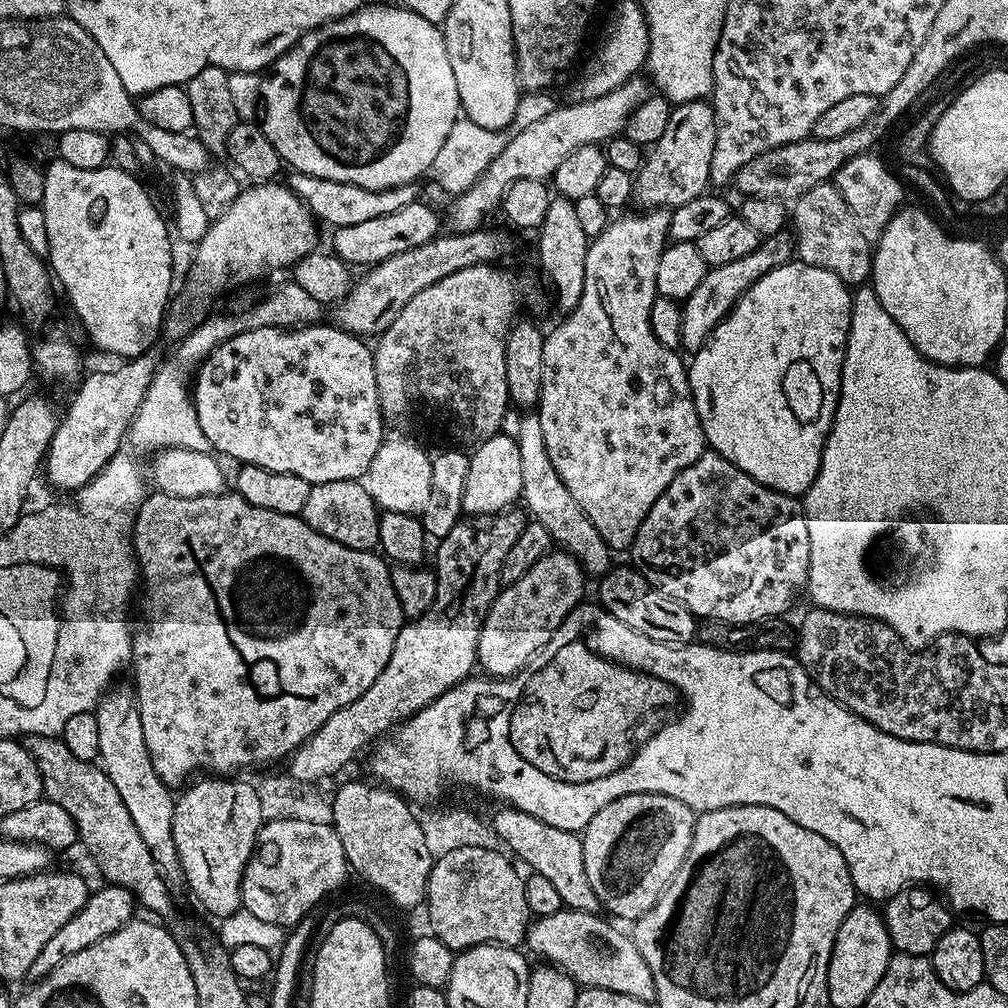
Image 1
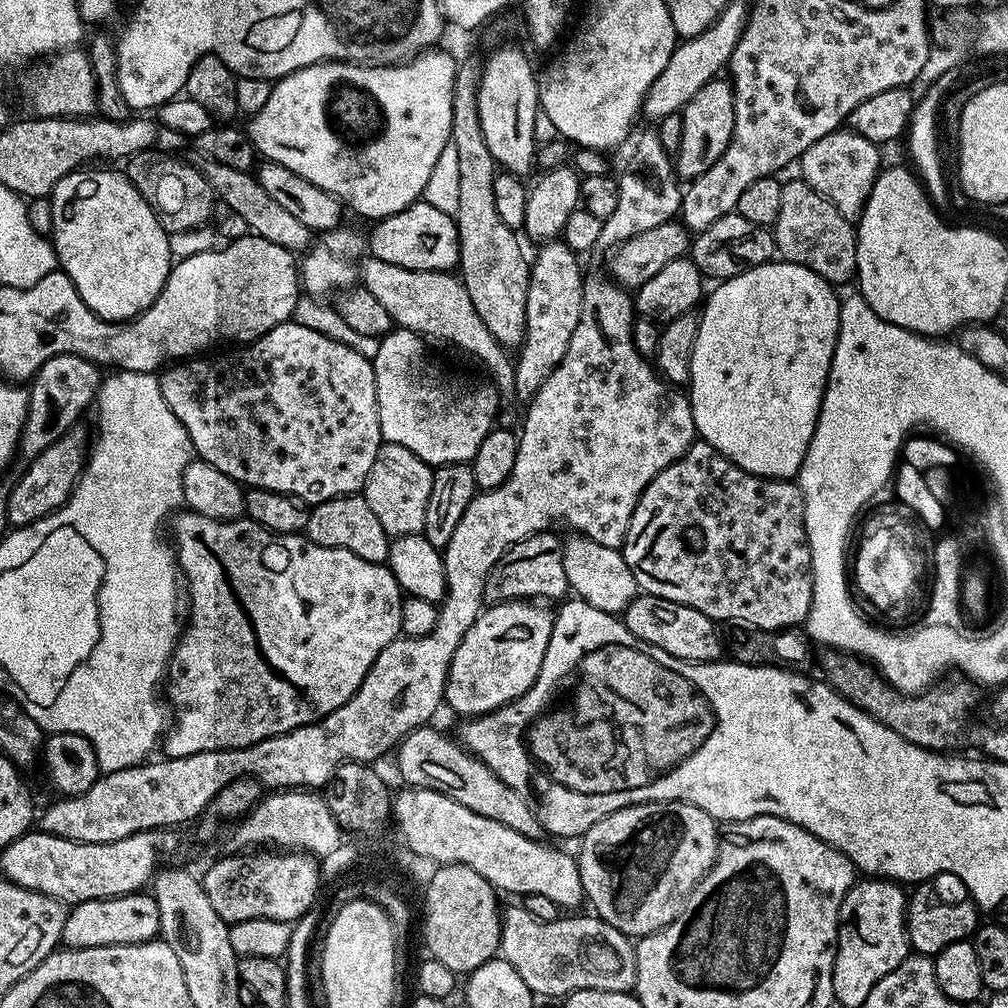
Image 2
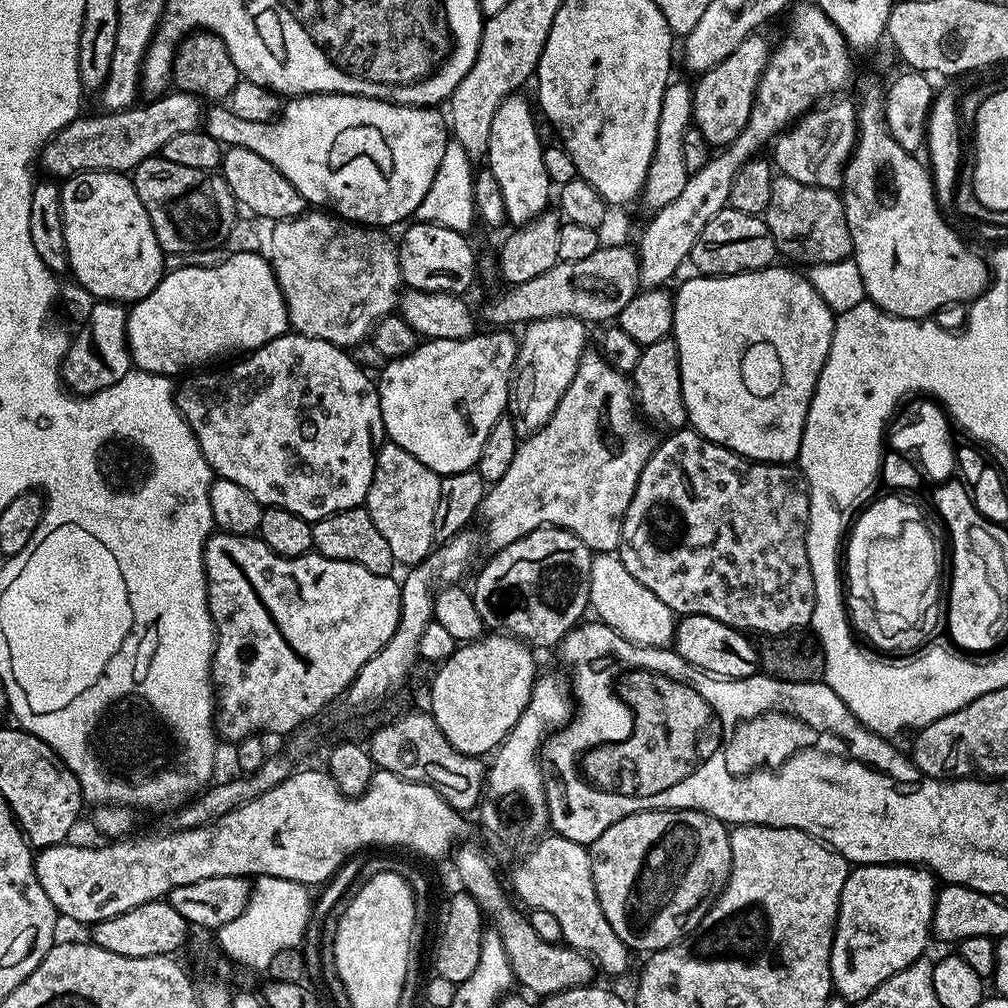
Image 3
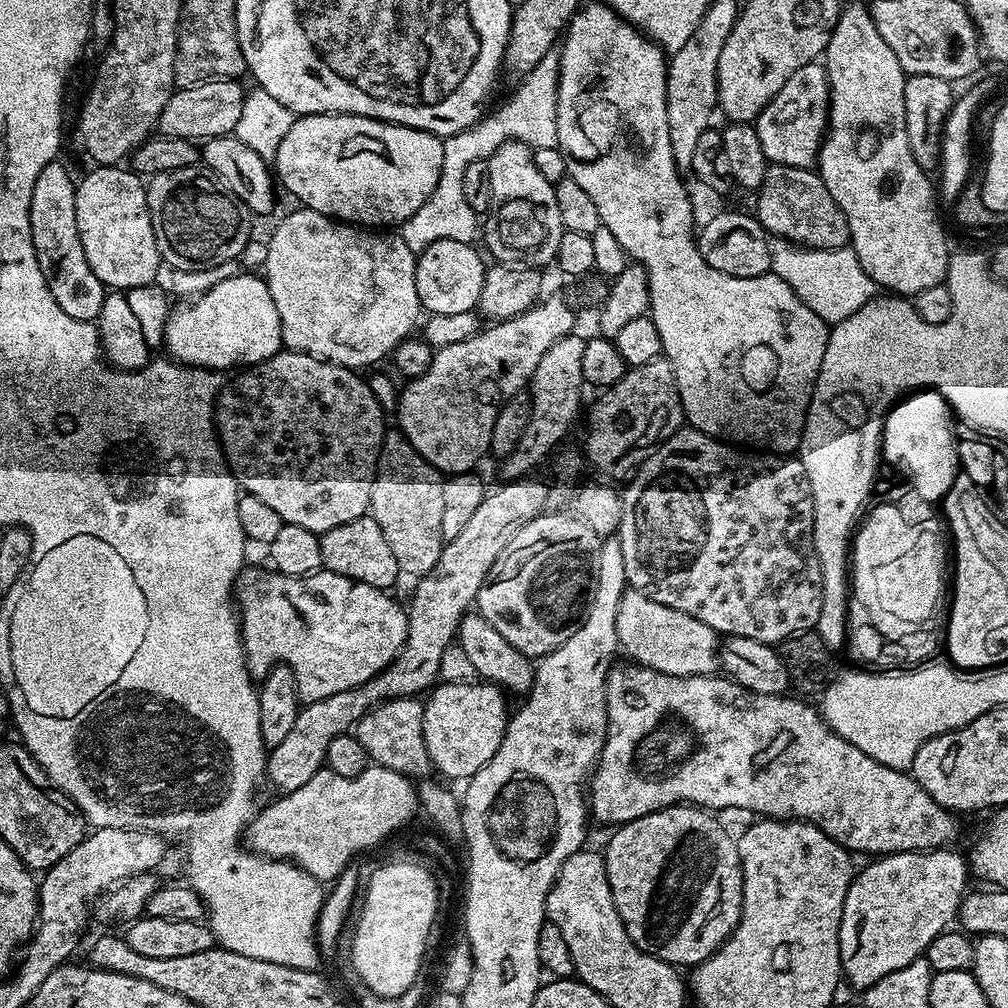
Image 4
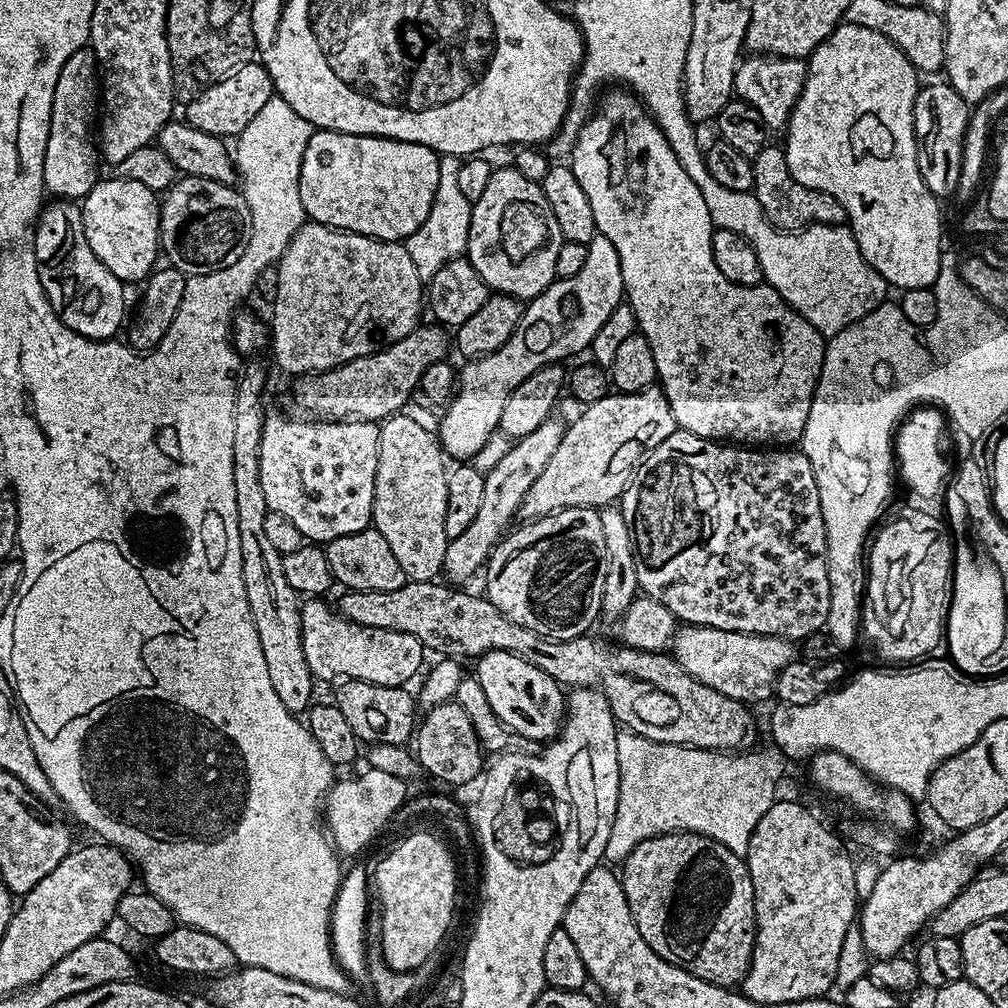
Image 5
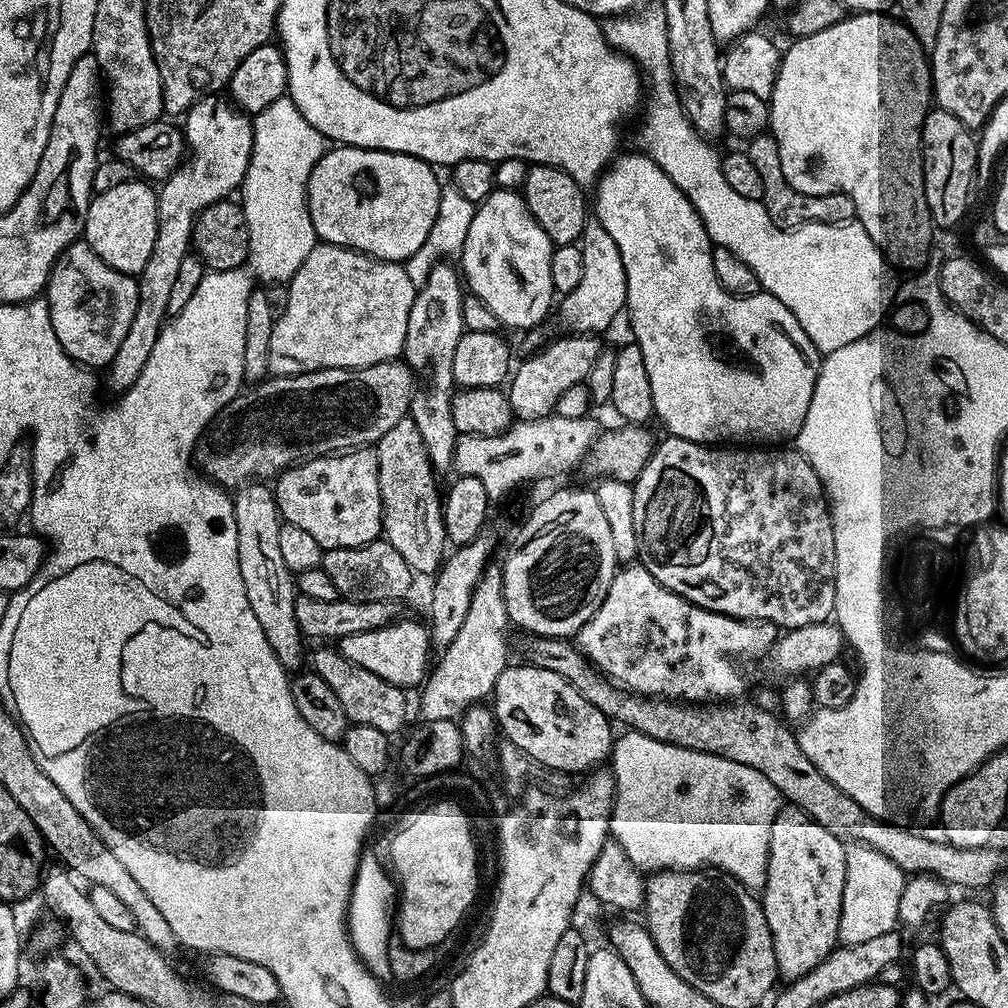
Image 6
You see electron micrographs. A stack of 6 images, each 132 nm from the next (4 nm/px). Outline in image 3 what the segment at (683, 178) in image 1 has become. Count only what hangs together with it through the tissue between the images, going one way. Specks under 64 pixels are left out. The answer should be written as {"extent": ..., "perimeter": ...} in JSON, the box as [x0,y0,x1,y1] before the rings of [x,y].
{"extent":[692,35,770,146],"perimeter":[[[760,35],[748,36],[728,58],[713,69],[699,73],[697,80],[700,81],[695,81],[692,89],[692,118],[694,127],[702,130],[702,138],[706,138],[709,146],[727,146],[734,142],[750,118],[758,82],[766,70],[770,55],[770,43]]]}

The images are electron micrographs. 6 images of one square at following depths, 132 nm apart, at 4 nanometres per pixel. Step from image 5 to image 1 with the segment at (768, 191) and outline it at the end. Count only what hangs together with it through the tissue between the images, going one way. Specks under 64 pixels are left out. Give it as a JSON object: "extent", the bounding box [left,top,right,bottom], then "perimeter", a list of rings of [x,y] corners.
{"extent":[790,183,873,286],"perimeter":[[[835,183],[819,184],[814,190],[806,190],[806,194],[799,196],[790,208],[790,231],[799,263],[830,270],[849,286],[863,285],[871,277],[873,245],[862,235],[862,230],[858,230],[858,222],[854,222],[854,214],[850,214],[850,206],[846,206],[846,198],[842,198]]]}

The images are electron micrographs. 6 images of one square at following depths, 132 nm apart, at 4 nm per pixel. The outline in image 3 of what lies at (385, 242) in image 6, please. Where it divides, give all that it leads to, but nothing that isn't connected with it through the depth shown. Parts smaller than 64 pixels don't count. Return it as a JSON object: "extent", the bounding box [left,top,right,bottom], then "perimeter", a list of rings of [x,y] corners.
{"extent":[202,92,450,226],"perimeter":[[[319,92],[318,94],[297,96],[289,99],[287,103],[283,105],[280,115],[270,120],[247,120],[246,118],[238,118],[232,112],[231,107],[212,106],[207,109],[206,115],[202,121],[202,128],[203,131],[210,134],[210,138],[214,138],[221,146],[254,150],[254,154],[266,158],[266,162],[270,162],[270,166],[274,166],[278,169],[294,186],[294,190],[298,190],[298,192],[302,194],[304,200],[309,205],[319,206],[329,213],[358,224],[389,226],[388,224],[396,224],[399,220],[405,219],[404,221],[407,221],[409,217],[415,213],[416,207],[422,202],[422,198],[426,198],[426,190],[430,190],[430,186],[434,182],[434,174],[438,174],[438,162],[442,162],[442,154],[450,142],[450,132],[446,127],[445,117],[441,115],[441,113],[440,117],[436,112],[439,111],[432,106],[416,108],[412,104],[391,104],[389,100],[375,100],[374,98],[355,96],[354,94]]]}

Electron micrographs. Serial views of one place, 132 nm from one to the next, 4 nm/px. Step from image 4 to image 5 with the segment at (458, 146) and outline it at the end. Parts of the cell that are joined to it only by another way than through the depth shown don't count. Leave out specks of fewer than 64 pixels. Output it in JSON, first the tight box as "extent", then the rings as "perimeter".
{"extent":[403,156,472,282],"perimeter":[[[440,156],[440,173],[438,174],[438,190],[434,194],[434,206],[430,206],[430,214],[426,214],[426,222],[414,230],[407,240],[403,241],[406,250],[414,262],[414,270],[418,270],[421,281],[427,282],[446,266],[446,262],[461,259],[468,251],[470,238],[470,222],[472,221],[472,204],[458,190],[458,166],[461,157]]]}

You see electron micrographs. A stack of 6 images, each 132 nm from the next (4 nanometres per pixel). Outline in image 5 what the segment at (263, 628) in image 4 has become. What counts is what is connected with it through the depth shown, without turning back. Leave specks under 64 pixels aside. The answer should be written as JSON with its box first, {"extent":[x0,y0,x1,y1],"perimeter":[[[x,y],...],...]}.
{"extent":[300,598,426,688],"perimeter":[[[308,598],[300,610],[302,649],[317,681],[343,678],[402,688],[409,683],[407,680],[415,678],[420,667],[425,667],[426,649],[414,634],[358,626],[358,622],[350,622],[335,607],[327,608],[324,602],[320,598]]]}

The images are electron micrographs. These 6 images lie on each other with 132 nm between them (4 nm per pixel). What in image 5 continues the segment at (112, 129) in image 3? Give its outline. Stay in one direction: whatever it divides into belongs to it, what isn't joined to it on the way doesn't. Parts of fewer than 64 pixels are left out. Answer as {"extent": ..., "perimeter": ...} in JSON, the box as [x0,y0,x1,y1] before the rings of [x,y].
{"extent":[186,64,273,138],"perimeter":[[[244,64],[233,75],[219,80],[214,86],[202,90],[192,100],[187,101],[186,123],[206,134],[235,138],[242,130],[246,130],[246,126],[250,126],[250,121],[257,116],[258,110],[262,110],[262,106],[266,106],[266,102],[270,102],[273,95],[272,79],[263,64]]]}

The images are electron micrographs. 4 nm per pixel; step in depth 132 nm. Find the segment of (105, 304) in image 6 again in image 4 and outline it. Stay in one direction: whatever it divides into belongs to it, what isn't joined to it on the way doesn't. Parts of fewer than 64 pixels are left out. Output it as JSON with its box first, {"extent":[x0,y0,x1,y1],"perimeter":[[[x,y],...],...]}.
{"extent":[30,159,106,321],"perimeter":[[[59,159],[52,160],[38,174],[34,182],[34,190],[30,194],[30,234],[34,242],[34,254],[38,258],[38,266],[46,278],[46,286],[50,286],[50,294],[54,294],[54,302],[70,314],[70,318],[95,321],[102,310],[102,302],[106,295],[104,283],[90,270],[90,262],[86,262],[86,250],[82,250],[82,238],[78,234],[78,214],[76,213],[76,186],[68,168],[60,164]]]}

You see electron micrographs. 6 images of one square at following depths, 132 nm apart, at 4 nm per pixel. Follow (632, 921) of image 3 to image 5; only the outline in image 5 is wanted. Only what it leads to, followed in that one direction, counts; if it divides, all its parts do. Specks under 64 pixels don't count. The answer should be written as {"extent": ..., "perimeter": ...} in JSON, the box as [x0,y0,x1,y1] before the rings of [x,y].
{"extent":[622,832,756,989],"perimeter":[[[667,832],[638,842],[638,846],[634,846],[632,853],[622,861],[623,868],[624,893],[630,914],[634,914],[634,926],[638,926],[638,934],[646,938],[654,954],[726,989],[743,981],[756,941],[756,899],[745,857],[701,832]]]}

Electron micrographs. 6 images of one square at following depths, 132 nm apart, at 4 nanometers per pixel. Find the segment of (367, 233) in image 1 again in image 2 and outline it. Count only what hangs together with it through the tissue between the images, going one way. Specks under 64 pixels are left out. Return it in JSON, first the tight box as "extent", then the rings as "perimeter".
{"extent":[366,202,460,272],"perimeter":[[[423,202],[412,204],[393,216],[375,221],[372,237],[366,240],[371,255],[394,266],[416,271],[448,272],[460,262],[460,239],[453,213],[443,212]]]}

